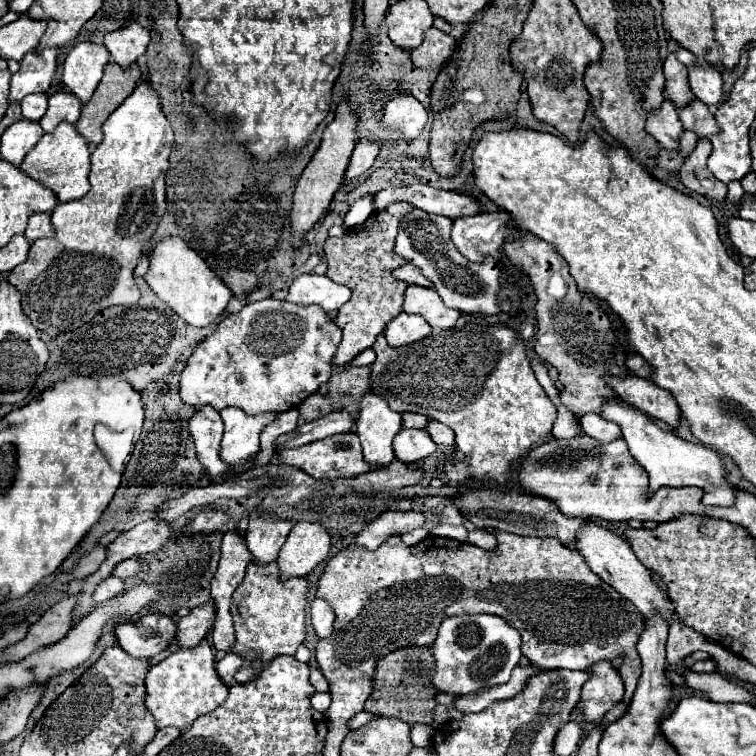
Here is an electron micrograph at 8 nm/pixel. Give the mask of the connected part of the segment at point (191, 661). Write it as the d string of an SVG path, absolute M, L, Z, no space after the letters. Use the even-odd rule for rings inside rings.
M203 639L193 649L177 651L163 661L159 661L157 665L153 665L151 671L147 673L147 679L149 679L149 691L145 705L157 721L157 729L169 725L177 729L187 729L199 715L211 713L229 695L229 687L221 681L221 677L215 671L215 653L207 643L207 639ZM189 697L197 697L197 699L189 699Z

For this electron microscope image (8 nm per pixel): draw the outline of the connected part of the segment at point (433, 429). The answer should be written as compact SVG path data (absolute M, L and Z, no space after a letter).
M431 421L429 427L427 427L427 433L431 435L431 439L433 439L439 447L453 447L453 445L455 445L455 435L453 435L453 431L451 431L447 425L439 423L439 421Z

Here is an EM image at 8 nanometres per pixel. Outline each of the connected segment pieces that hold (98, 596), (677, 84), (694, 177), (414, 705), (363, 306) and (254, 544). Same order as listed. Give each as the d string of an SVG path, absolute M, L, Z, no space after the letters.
M111 575L109 579L105 579L105 581L95 589L93 601L95 601L95 603L103 603L103 601L107 601L107 599L119 595L121 591L123 591L123 579Z
M673 53L667 55L663 63L663 73L665 73L665 95L675 103L675 107L687 107L691 101L695 101L695 95L689 87L687 81L687 67L677 61Z
M699 139L695 151L685 159L685 163L679 171L679 177L681 177L681 183L689 191L723 201L727 195L727 185L721 183L719 179L715 179L715 175L707 167L707 159L709 159L711 151L713 151L711 143Z
M405 647L385 655L385 659L377 661L377 671L373 675L375 685L365 703L365 709L379 717L397 717L409 725L433 725L437 691L429 687L429 671L433 671L433 655L429 647Z
M391 203L385 211L375 211L363 225L351 227L343 237L329 237L325 241L325 259L329 265L327 277L353 291L351 299L339 309L339 315L335 317L335 323L343 329L343 339L333 359L335 365L347 365L357 353L369 349L385 331L387 323L403 311L401 305L407 285L395 279L393 271L405 265L407 259L399 257L393 251L393 247L401 225L401 217L409 215L411 211L411 203Z
M255 509L249 519L247 529L247 549L253 555L253 561L257 565L267 565L279 557L279 549L285 543L287 533L291 531L291 521L277 521L277 519L265 519Z

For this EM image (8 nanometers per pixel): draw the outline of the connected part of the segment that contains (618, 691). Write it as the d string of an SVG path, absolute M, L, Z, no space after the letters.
M609 661L605 663L595 663L591 669L591 679L583 685L583 691L581 691L581 699L577 703L577 707L583 711L583 719L587 723L601 723L601 719L605 717L607 711L611 711L613 707L617 707L623 699L623 681L621 681L621 675L617 669L613 669L613 665Z

